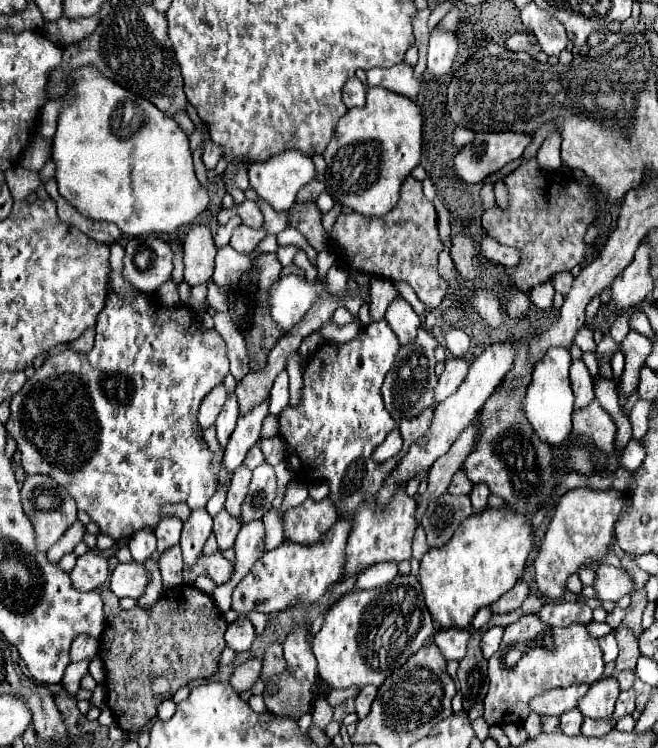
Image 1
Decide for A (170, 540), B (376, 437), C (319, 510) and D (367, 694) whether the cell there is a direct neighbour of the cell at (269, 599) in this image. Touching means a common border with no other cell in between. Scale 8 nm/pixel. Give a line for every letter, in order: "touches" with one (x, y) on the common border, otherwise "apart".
A: apart
B: touches (346, 547)
C: touches (317, 540)
D: apart

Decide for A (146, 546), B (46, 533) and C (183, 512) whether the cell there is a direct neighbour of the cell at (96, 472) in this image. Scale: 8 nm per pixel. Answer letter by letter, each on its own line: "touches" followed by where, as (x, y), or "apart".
A: touches (139, 530)
B: touches (59, 485)
C: touches (174, 505)

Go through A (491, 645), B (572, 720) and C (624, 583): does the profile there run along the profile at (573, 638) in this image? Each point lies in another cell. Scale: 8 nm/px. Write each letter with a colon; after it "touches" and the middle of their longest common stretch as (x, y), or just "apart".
A: touches (499, 644)
B: apart
C: apart

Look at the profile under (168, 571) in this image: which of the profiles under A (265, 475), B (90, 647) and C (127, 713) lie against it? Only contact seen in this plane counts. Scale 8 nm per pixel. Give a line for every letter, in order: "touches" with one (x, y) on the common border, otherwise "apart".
A: apart
B: apart
C: touches (173, 587)

